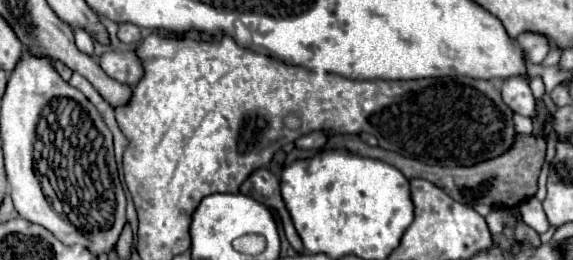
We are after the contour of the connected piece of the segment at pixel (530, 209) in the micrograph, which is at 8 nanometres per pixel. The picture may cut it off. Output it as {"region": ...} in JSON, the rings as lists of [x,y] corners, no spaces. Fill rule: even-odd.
{"region":[[[532,196],[532,198],[528,198],[520,204],[520,214],[522,214],[524,224],[532,226],[538,234],[544,234],[550,228],[548,220],[546,220],[546,214],[542,210],[542,202],[536,196]]]}

